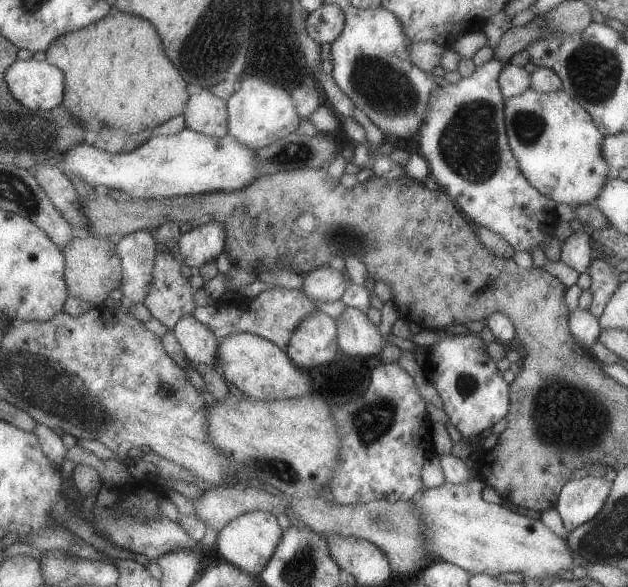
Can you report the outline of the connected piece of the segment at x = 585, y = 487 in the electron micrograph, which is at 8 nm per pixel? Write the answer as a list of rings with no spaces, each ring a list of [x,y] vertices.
[[[612,475],[604,477],[587,476],[569,480],[558,495],[556,505],[567,531],[587,523],[593,519],[601,507],[612,487]]]

